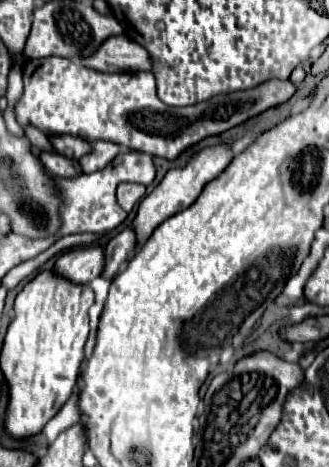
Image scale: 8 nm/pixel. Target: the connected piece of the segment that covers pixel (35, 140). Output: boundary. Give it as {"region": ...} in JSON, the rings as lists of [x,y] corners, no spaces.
{"region":[[[26,128],[24,130],[26,132],[26,136],[30,138],[30,142],[32,142],[32,146],[36,146],[36,148],[40,148],[42,152],[56,152],[54,150],[54,146],[50,144],[50,140],[48,140],[48,136],[46,134],[42,134],[40,130],[36,130],[36,128]]]}

